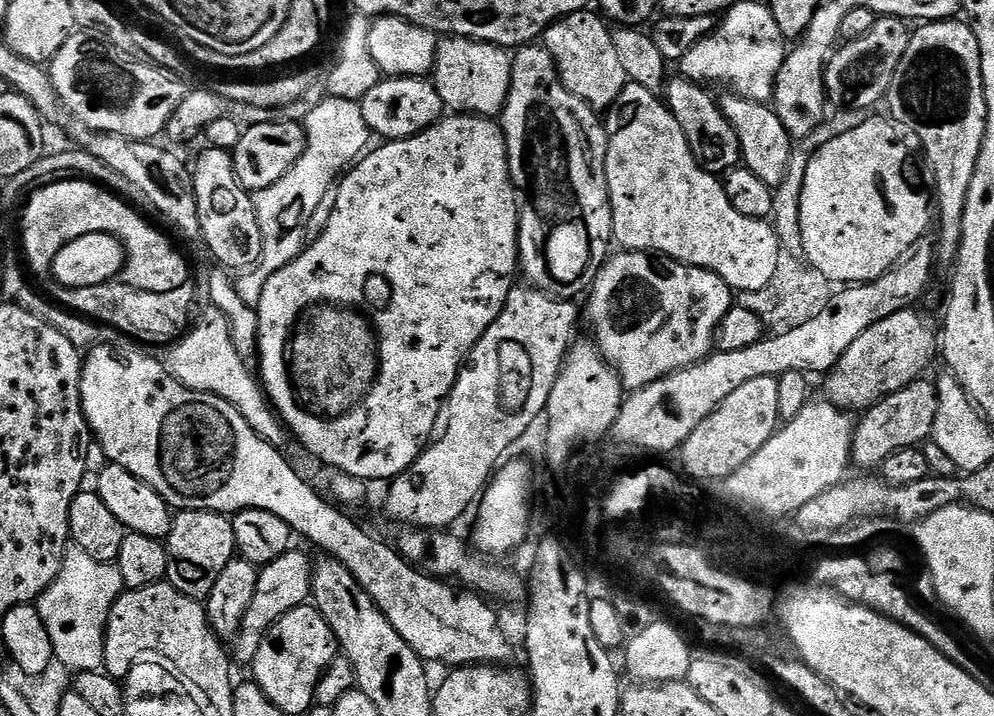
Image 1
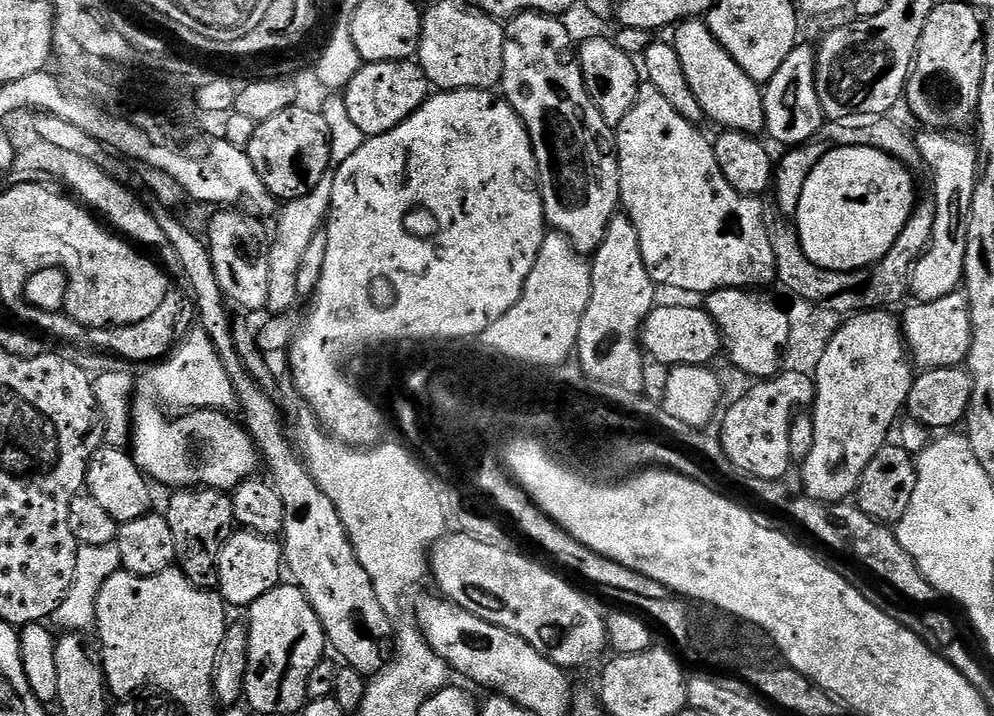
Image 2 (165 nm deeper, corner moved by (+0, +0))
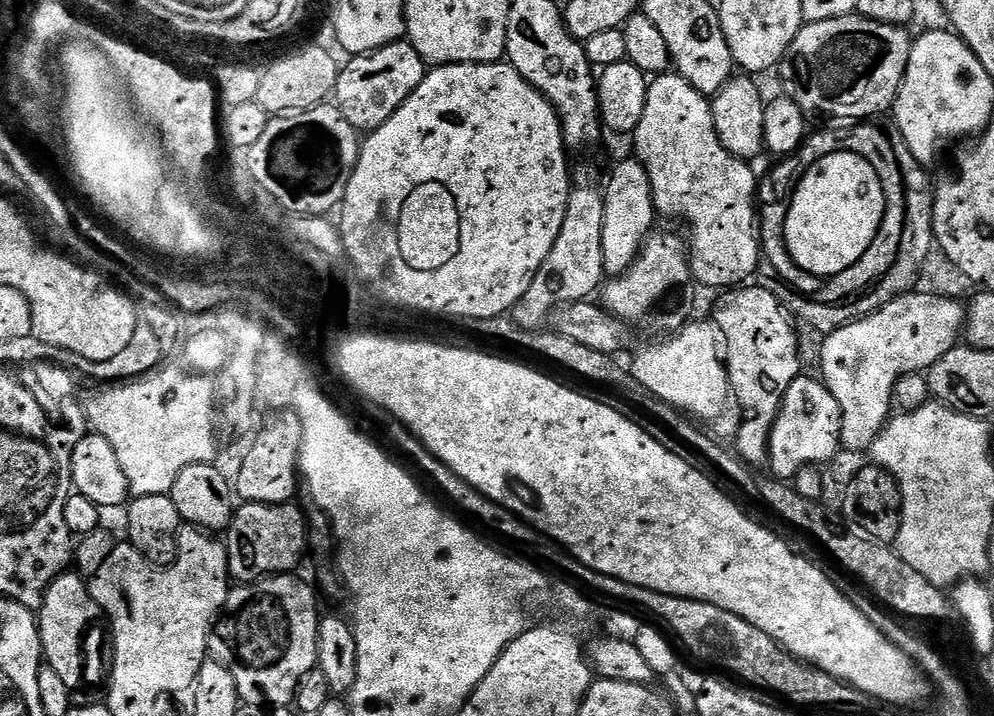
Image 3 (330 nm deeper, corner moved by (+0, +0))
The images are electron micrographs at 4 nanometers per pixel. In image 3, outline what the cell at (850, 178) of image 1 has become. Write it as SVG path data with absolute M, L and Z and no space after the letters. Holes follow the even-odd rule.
M833 150L829 156L816 158L809 166L808 173L799 177L784 227L784 246L796 265L810 276L827 278L842 274L842 270L846 270L846 266L854 266L854 262L866 254L870 242L874 242L874 234L878 234L879 223L882 222L883 210L882 185L878 174L874 174L874 166L858 158L858 154Z

